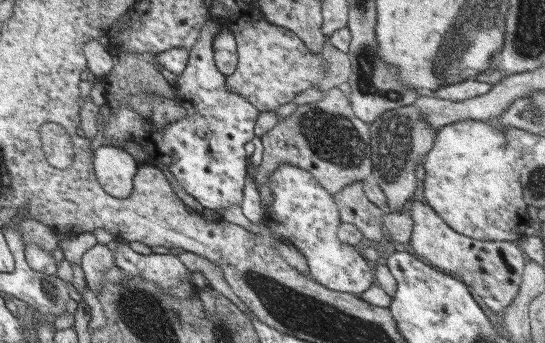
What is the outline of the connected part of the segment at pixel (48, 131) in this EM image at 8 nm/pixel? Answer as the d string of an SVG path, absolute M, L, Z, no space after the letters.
M47 122L41 126L44 152L50 160L50 165L59 169L68 169L75 164L77 146L75 137L65 126L55 122Z

